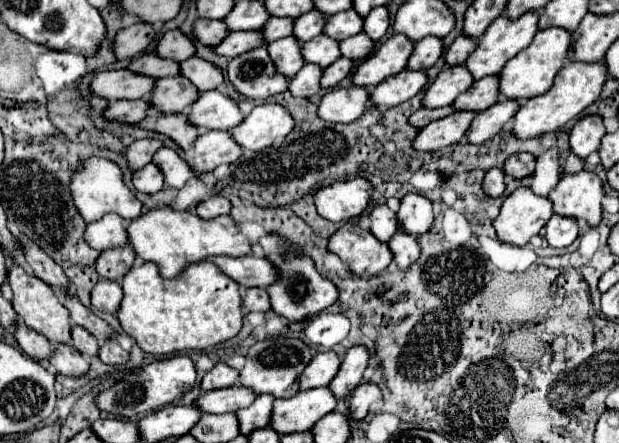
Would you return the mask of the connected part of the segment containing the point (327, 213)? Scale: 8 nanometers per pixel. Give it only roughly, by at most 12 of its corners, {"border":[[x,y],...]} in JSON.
{"border":[[365,178],[315,192],[317,212],[331,222],[359,216],[371,196]]}

